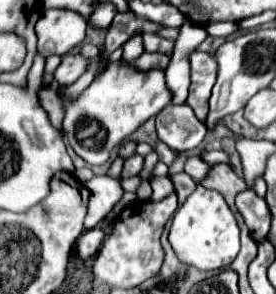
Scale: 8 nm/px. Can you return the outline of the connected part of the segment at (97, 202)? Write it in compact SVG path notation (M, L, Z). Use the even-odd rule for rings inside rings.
M94 177L86 183L86 187L90 189L90 201L88 201L88 211L84 217L84 227L86 229L94 229L110 211L112 207L118 203L118 199L122 197L122 187L120 187L122 179L112 179L112 177Z

